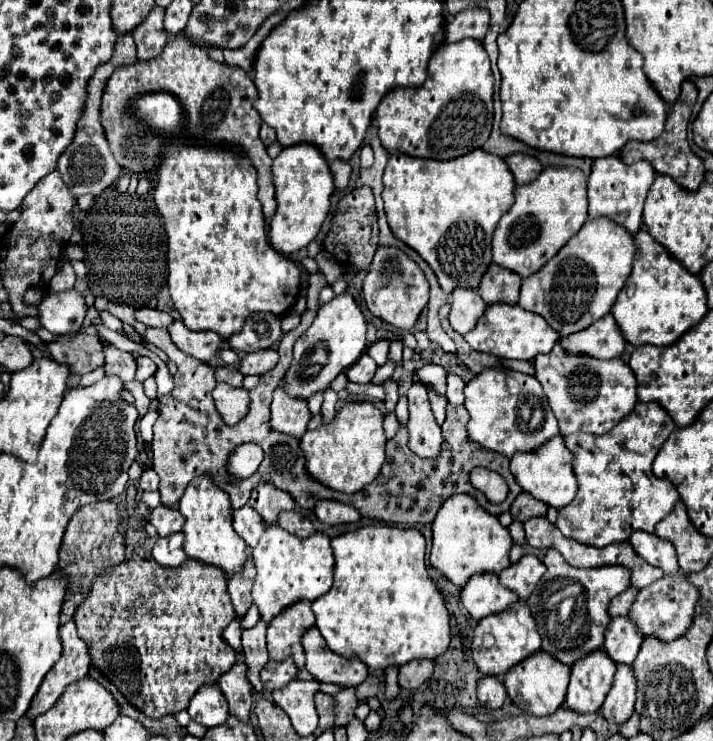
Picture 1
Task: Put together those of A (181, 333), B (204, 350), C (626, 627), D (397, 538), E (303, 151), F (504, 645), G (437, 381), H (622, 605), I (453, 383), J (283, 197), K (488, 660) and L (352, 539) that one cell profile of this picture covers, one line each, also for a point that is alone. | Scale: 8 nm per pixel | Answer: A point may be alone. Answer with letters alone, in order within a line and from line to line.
A B
C
D L
E J
F K
G
H
I

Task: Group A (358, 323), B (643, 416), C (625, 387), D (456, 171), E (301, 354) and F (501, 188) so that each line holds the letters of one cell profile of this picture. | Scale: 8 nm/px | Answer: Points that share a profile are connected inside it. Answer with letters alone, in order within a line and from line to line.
A E
B
C
D F

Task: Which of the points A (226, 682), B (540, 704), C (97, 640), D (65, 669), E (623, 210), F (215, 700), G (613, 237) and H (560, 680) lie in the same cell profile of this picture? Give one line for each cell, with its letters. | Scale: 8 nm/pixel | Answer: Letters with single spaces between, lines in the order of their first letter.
A
B H
C
D
E
F
G

